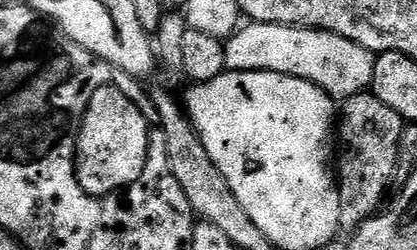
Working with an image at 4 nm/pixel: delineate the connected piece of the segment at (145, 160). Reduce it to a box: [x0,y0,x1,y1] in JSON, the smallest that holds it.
[74,86,149,198]

